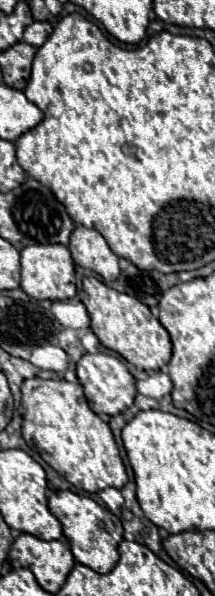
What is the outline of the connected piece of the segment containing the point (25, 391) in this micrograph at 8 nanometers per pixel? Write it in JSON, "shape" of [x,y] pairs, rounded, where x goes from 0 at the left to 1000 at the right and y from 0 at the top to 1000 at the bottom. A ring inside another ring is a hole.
{"shape":[[[149,633],[130,639],[112,639],[112,646],[93,649],[102,656],[102,683],[112,683],[112,706],[102,706],[102,733],[121,740],[121,747],[140,753],[167,753],[186,760],[186,767],[288,800],[307,800],[344,817],[381,817],[409,827],[447,827],[465,820],[493,817],[540,817],[558,820],[586,807],[586,787],[577,777],[558,770],[558,757],[549,747],[530,740],[530,730],[502,716],[502,710],[484,710],[400,676],[391,656],[363,643],[316,643],[307,636],[186,636],[186,633]]]}

